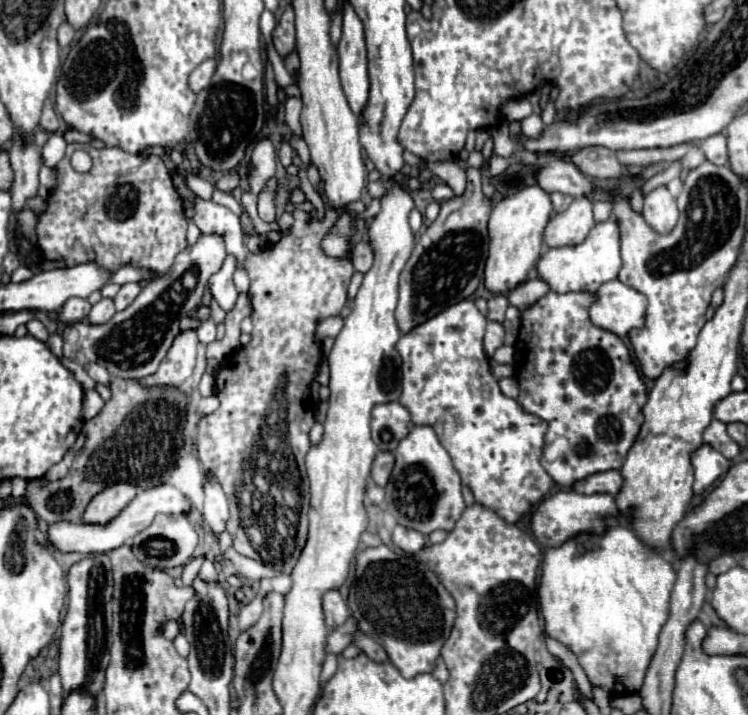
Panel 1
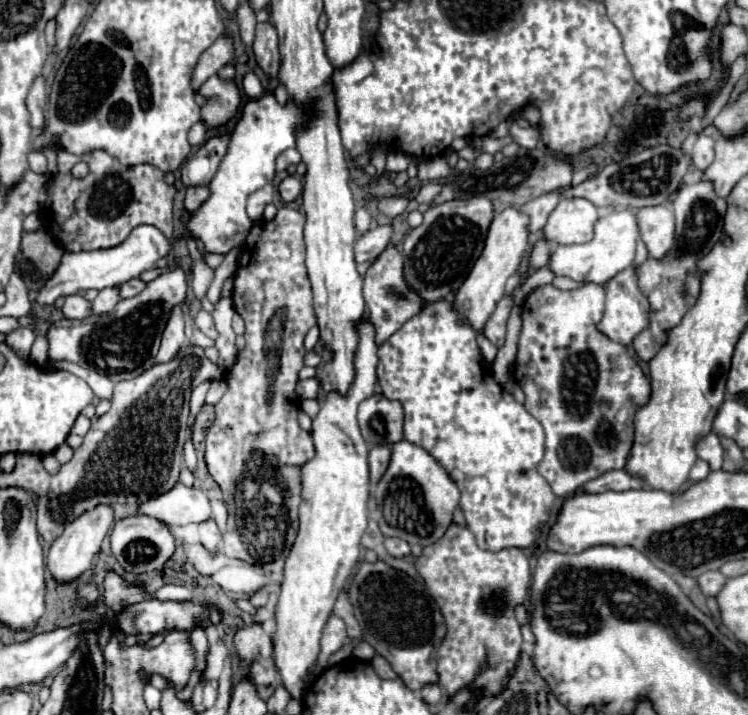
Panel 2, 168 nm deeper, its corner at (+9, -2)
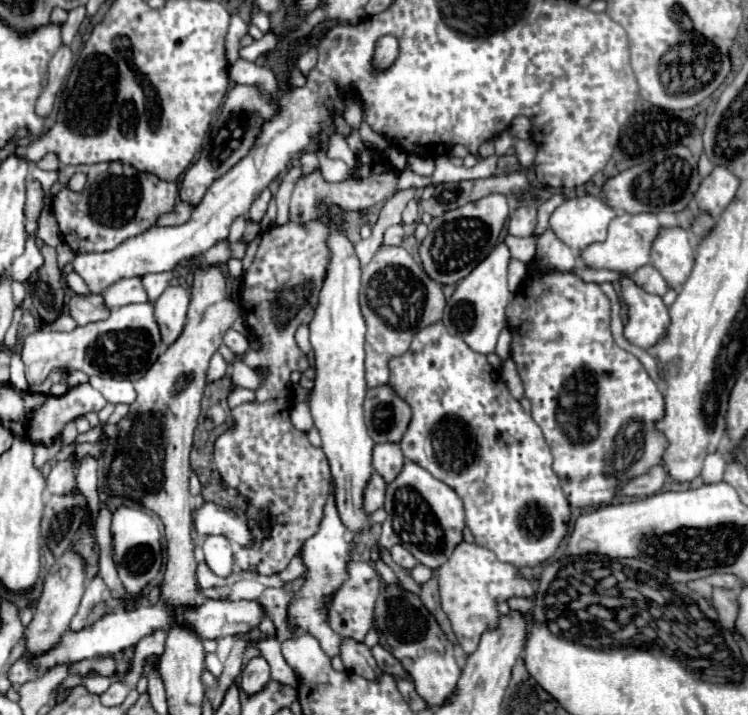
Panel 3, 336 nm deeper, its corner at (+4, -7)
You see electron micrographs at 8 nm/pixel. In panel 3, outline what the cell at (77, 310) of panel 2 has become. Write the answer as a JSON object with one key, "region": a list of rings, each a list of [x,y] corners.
{"region":[[[74,295],[68,303],[68,311],[78,321],[78,325],[102,321],[110,315],[110,309],[104,305],[102,295]]]}

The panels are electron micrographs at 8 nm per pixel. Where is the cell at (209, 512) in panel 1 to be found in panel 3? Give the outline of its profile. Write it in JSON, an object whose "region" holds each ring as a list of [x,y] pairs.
{"region":[[[222,535],[218,537],[206,537],[202,543],[204,549],[204,559],[208,563],[208,567],[220,575],[220,577],[228,577],[234,569],[234,549],[230,545],[230,541]]]}

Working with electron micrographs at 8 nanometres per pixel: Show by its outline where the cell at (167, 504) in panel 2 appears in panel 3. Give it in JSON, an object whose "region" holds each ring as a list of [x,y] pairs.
{"region":[[[204,503],[198,511],[194,511],[194,529],[198,535],[224,535],[242,547],[250,547],[254,543],[248,523],[234,511],[216,503]]]}

